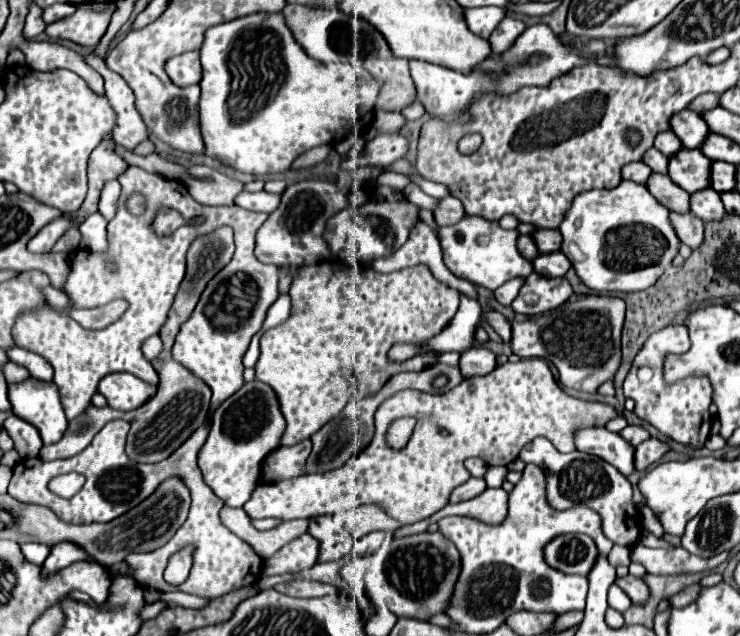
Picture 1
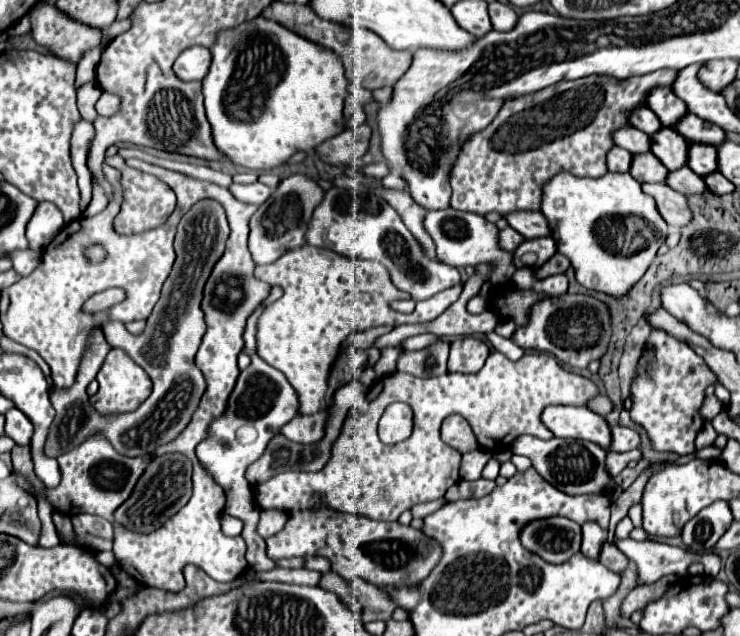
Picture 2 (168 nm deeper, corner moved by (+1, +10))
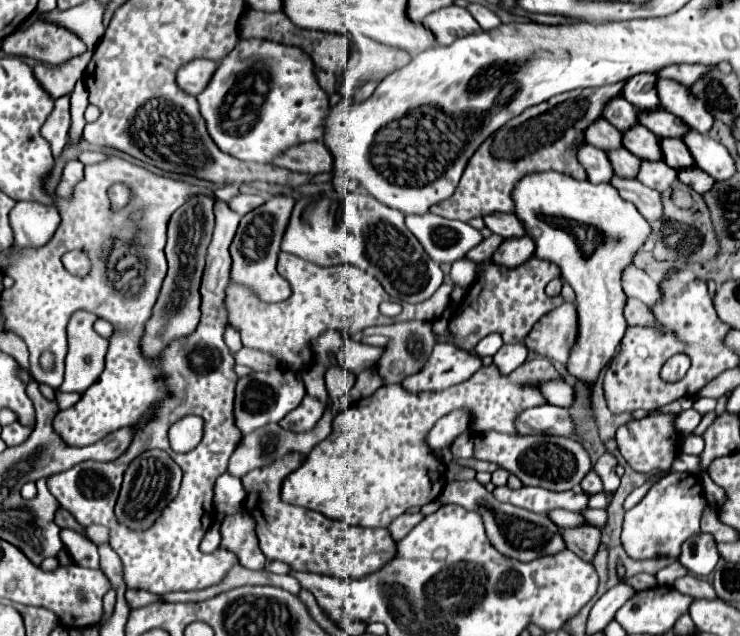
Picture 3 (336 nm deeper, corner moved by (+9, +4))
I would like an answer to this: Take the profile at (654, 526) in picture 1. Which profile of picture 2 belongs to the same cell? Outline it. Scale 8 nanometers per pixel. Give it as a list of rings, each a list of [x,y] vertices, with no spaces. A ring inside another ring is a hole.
[[[632,538],[626,540],[616,540],[618,550],[622,550],[632,562],[636,562],[638,572],[640,572],[640,582],[638,584],[652,584],[660,580],[662,576],[676,574],[676,576],[686,576],[690,564],[700,562],[712,578],[716,578],[722,560],[714,552],[706,554],[696,554],[690,550],[682,550],[676,546],[668,546],[664,542],[656,540],[644,540],[636,542]]]

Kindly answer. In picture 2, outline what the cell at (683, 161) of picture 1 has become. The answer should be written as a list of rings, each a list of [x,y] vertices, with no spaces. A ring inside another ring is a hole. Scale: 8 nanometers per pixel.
[[[664,128],[652,136],[652,154],[672,172],[688,162],[688,140],[680,138],[674,128]]]

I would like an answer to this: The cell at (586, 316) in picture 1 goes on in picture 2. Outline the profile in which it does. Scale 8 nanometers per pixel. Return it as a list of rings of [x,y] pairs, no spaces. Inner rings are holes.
[[[562,294],[556,298],[538,300],[530,308],[530,318],[524,326],[518,326],[512,342],[524,350],[540,350],[554,354],[566,368],[580,370],[590,362],[600,360],[612,338],[610,308],[590,294]]]

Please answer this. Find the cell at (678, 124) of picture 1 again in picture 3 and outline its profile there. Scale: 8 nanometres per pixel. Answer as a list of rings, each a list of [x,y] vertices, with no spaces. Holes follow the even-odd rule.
[[[640,74],[632,76],[632,80],[624,82],[622,98],[626,98],[636,110],[656,110],[660,106],[656,94],[656,74]]]

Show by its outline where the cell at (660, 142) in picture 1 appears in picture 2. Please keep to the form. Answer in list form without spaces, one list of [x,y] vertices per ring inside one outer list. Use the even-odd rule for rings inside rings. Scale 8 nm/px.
[[[644,106],[636,108],[636,110],[630,114],[630,122],[632,122],[634,128],[646,132],[648,136],[650,136],[650,134],[656,134],[656,130],[662,128],[662,126],[660,126],[660,120],[656,118],[656,114],[652,114],[652,110],[648,110],[648,106],[646,106],[646,108],[644,108]]]

